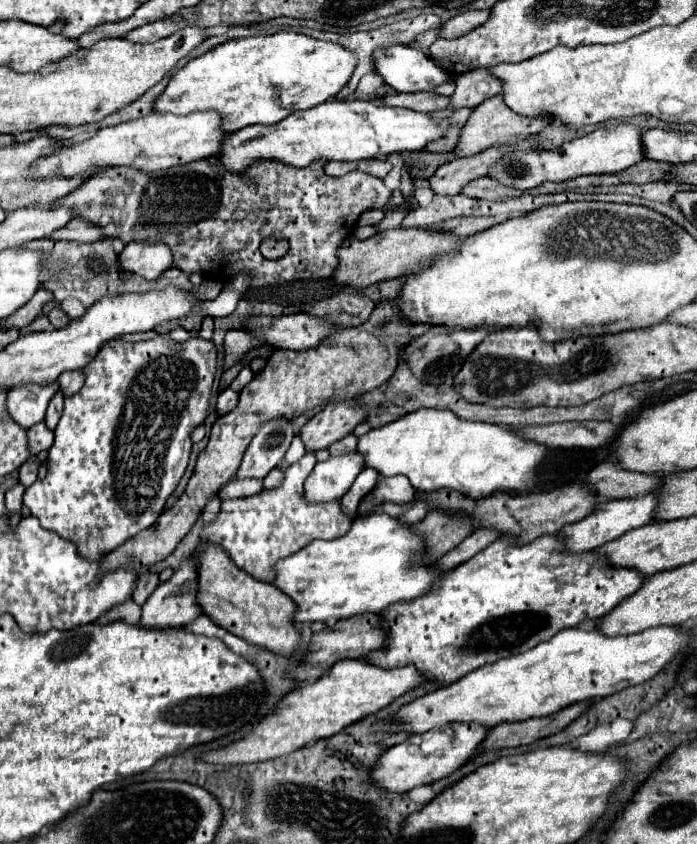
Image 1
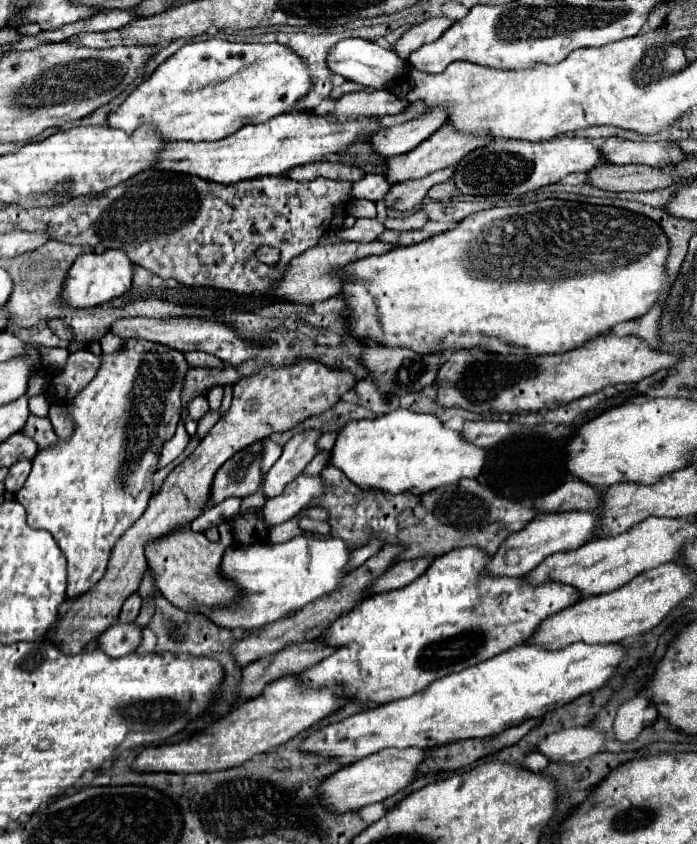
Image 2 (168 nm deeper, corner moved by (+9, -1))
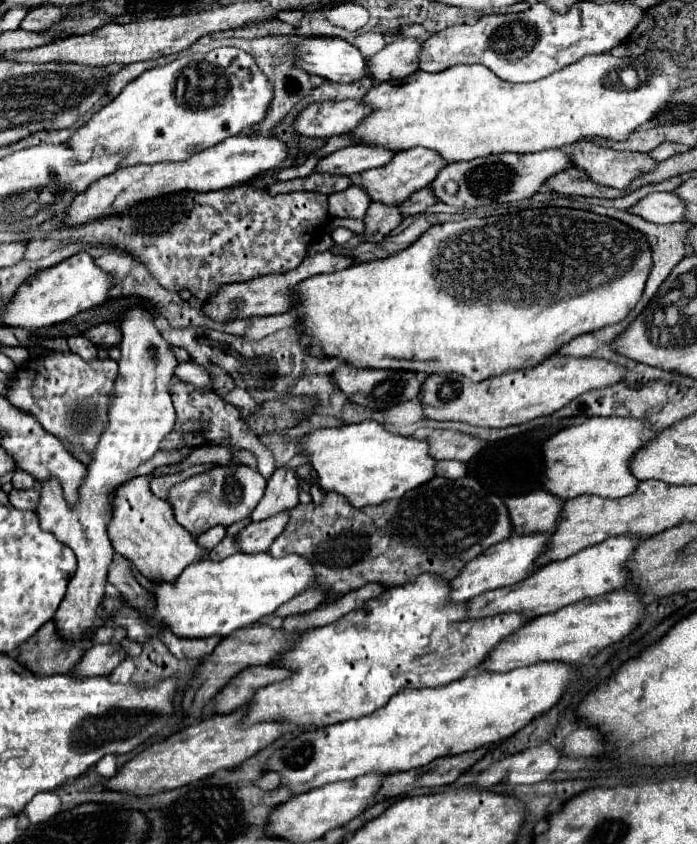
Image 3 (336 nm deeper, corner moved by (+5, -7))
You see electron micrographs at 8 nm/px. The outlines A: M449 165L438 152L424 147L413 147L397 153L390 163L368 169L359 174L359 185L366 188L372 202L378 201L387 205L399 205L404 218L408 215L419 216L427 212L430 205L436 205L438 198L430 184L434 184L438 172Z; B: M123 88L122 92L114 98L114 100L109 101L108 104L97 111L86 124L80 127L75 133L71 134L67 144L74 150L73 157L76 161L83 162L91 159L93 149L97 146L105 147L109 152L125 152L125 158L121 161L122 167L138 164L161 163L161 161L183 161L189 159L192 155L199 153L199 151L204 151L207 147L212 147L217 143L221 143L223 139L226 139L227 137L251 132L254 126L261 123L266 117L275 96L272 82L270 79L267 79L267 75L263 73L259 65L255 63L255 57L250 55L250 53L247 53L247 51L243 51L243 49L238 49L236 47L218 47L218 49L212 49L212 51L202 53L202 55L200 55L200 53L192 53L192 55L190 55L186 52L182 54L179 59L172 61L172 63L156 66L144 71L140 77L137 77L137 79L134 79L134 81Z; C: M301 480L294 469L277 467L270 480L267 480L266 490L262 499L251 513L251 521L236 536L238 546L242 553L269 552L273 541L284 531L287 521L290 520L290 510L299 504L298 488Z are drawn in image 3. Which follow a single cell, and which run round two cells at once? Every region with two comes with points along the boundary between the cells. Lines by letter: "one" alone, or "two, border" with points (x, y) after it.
A: two, border (429, 186), (415, 190), (398, 204)
B: one
C: two, border (291, 509), (283, 508), (266, 518), (252, 521)

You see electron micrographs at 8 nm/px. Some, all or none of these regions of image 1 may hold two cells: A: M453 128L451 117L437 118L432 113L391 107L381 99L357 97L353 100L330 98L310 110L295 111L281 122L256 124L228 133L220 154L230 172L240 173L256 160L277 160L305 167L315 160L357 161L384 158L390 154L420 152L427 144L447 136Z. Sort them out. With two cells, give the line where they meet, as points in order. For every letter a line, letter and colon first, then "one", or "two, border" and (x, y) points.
A: one

